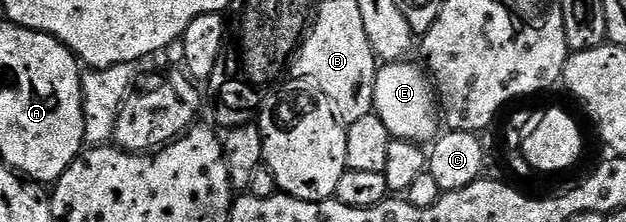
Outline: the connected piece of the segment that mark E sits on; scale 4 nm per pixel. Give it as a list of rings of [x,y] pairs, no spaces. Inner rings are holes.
[[[388,62],[380,66],[374,85],[374,112],[385,123],[392,138],[427,145],[434,142],[441,131],[441,117],[436,107],[437,94],[426,72],[411,63]]]

